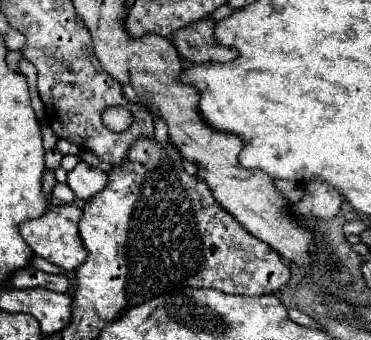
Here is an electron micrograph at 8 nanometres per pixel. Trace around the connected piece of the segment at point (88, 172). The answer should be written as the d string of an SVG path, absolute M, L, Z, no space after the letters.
M78 162L78 166L72 172L68 172L68 186L82 200L90 200L98 192L102 192L106 184L108 184L108 174L86 162Z

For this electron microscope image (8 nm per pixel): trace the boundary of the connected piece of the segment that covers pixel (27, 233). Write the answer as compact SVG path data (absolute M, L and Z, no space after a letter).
M62 204L62 206L50 206L46 214L40 218L28 220L20 226L20 234L24 242L32 248L32 252L64 270L76 270L86 260L86 250L82 246L82 240L78 236L78 222L80 222L82 210L74 204Z

